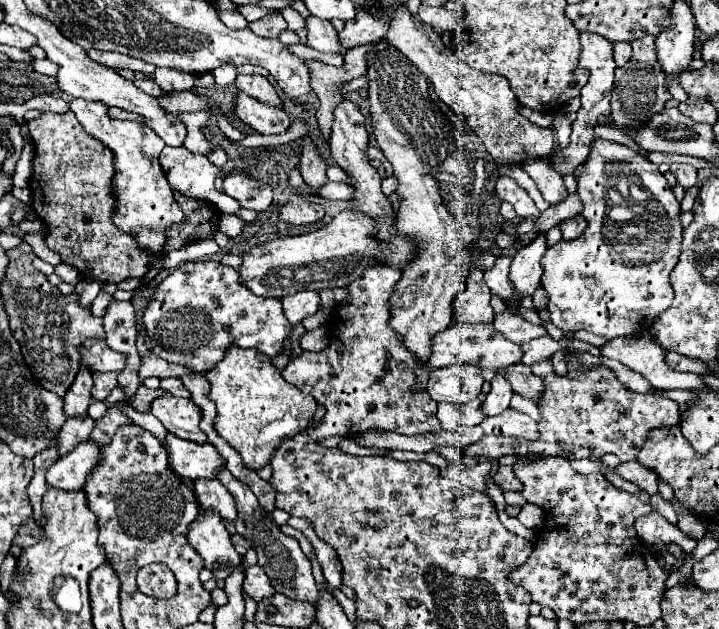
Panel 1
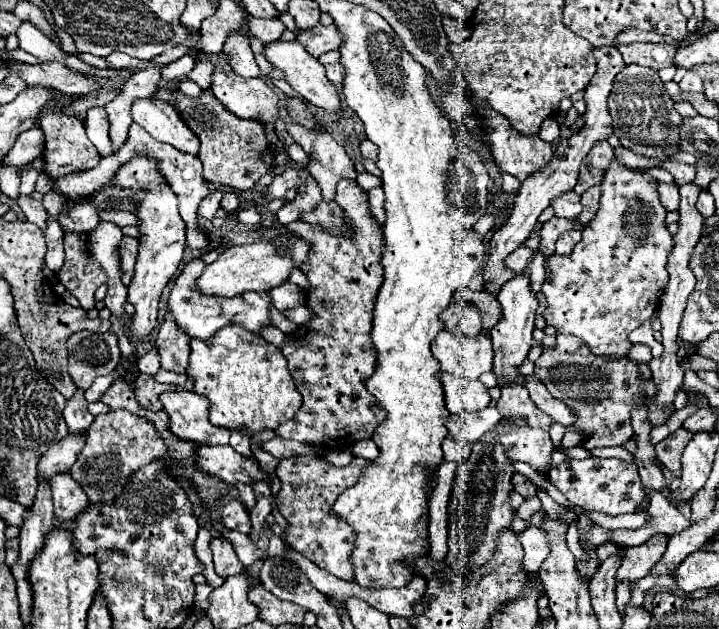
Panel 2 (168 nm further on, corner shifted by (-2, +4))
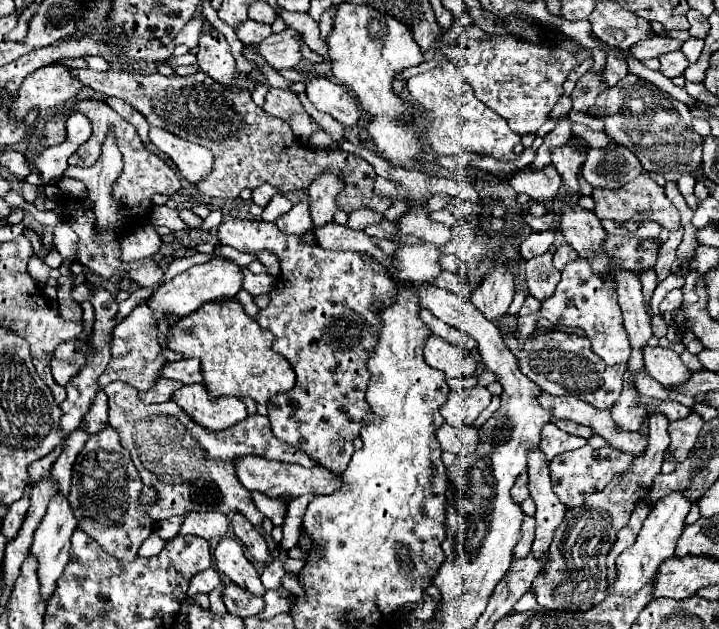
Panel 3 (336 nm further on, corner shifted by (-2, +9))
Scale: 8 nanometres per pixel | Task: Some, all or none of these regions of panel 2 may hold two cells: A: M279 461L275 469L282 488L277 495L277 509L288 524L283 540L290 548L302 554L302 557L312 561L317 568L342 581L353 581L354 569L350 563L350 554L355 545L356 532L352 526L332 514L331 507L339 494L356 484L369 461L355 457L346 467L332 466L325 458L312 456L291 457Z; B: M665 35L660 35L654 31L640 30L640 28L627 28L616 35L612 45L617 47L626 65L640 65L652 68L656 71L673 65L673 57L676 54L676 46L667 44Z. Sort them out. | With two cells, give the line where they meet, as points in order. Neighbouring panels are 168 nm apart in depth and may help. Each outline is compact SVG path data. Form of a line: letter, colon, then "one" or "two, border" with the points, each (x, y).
A: one
B: two, border (664, 42), (632, 42), (620, 44), (617, 47)

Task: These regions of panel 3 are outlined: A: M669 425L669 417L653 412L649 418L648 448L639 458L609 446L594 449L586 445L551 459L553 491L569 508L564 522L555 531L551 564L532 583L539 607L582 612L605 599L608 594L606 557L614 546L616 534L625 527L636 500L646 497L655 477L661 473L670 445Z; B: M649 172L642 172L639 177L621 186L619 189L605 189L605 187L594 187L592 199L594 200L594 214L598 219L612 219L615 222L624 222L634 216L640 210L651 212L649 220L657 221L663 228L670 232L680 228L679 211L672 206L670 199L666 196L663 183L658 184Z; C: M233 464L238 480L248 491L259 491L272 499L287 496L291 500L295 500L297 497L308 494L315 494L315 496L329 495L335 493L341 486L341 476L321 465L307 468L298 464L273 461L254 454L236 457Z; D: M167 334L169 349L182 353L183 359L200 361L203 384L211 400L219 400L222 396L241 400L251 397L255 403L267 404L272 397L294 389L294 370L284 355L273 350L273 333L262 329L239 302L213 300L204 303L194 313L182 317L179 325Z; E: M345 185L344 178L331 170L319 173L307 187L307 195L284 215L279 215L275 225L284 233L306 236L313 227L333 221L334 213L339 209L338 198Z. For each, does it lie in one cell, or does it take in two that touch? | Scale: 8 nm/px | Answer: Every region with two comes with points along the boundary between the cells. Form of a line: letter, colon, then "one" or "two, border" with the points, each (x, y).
A: two, border (636, 458), (626, 471), (613, 479), (603, 489), (592, 493), (582, 504), (569, 508)
B: one
C: one
D: one
E: two, border (307, 193), (309, 213), (313, 226)

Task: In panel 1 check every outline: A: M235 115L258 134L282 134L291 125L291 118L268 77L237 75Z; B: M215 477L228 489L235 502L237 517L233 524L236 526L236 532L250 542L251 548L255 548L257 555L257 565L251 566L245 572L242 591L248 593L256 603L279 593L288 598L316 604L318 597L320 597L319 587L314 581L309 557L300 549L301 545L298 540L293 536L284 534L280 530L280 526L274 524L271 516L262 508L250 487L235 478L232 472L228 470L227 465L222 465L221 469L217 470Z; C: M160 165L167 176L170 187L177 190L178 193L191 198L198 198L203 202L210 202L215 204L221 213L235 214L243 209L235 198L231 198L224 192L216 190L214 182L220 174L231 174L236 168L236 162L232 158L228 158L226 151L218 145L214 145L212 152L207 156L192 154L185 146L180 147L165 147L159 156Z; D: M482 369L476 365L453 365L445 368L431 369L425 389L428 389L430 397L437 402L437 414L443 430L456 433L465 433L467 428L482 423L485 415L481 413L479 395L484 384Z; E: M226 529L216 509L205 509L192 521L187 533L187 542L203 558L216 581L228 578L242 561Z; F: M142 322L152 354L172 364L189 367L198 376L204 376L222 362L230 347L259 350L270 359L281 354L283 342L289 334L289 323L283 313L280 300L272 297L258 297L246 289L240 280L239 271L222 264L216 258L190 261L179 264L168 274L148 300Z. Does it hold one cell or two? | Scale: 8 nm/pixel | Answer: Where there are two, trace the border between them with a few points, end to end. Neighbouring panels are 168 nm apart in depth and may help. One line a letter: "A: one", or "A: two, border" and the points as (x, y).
A: two, border (238, 91), (241, 90), (248, 93), (275, 109), (283, 109)
B: two, border (257, 565), (265, 571), (270, 584), (276, 592)
C: two, border (207, 156), (219, 167), (228, 158)
D: two, border (477, 398), (475, 397), (465, 403), (451, 401), (439, 401), (437, 403)
E: one
F: one

